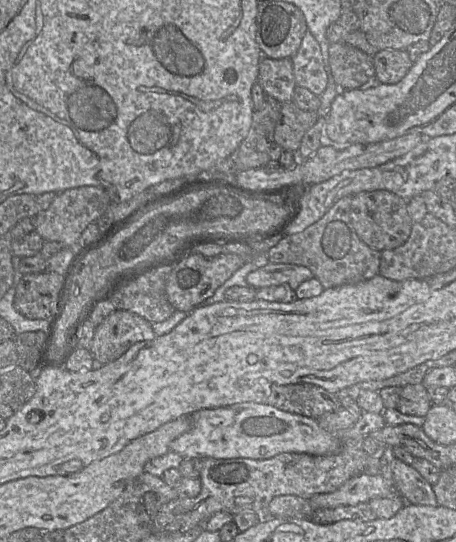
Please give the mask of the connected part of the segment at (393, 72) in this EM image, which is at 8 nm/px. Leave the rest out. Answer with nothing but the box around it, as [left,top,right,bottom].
[372,49,413,84]

